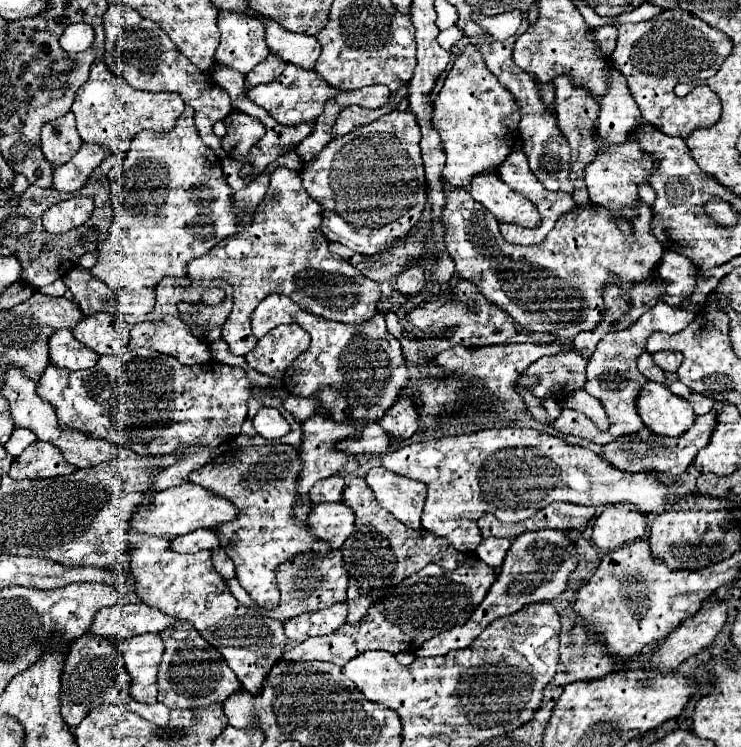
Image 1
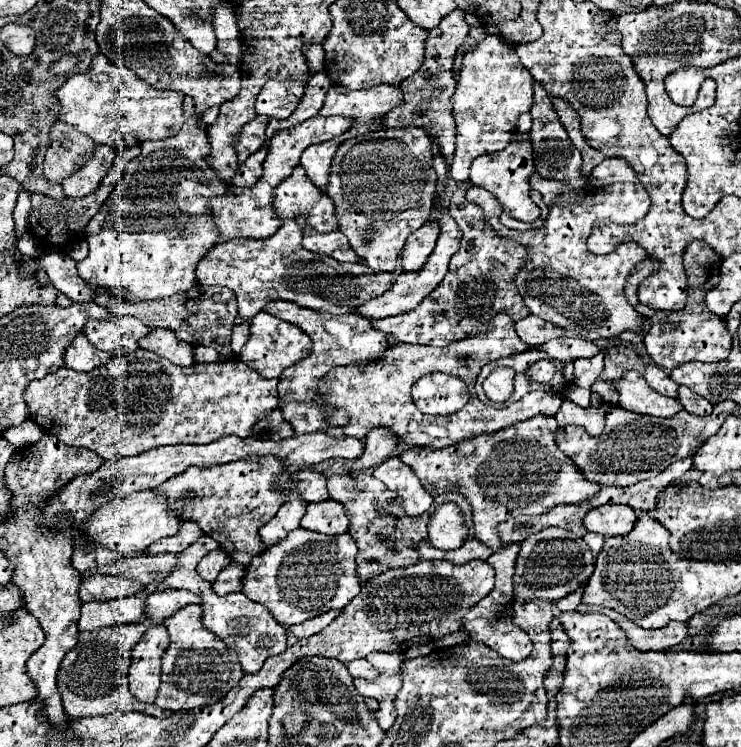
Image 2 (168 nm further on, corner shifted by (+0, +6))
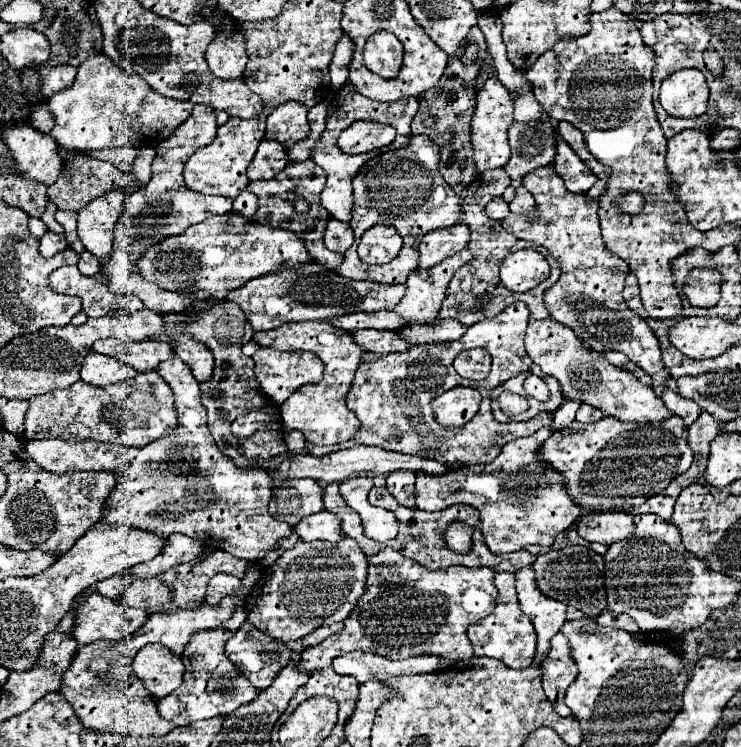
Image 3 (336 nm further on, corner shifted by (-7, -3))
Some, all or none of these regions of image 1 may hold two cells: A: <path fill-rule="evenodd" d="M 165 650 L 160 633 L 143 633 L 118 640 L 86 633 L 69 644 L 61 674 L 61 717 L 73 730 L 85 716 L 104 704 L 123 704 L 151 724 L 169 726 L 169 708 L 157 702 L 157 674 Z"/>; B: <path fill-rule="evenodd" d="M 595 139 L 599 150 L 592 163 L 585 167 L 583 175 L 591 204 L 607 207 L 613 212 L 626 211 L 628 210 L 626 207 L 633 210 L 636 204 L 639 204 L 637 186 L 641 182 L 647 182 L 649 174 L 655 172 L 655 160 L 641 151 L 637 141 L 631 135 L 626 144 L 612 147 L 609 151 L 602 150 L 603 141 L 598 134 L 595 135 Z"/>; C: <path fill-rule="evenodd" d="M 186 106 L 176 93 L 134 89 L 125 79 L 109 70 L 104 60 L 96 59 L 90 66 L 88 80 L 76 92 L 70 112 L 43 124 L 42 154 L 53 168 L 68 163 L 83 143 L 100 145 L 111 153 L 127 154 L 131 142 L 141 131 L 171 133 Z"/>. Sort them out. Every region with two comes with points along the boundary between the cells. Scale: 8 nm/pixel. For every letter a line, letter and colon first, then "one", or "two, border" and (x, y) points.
A: two, border (108, 638), (116, 644), (130, 677), (129, 694), (139, 702), (156, 702)
B: one
C: two, border (71, 110), (77, 133), (83, 142)

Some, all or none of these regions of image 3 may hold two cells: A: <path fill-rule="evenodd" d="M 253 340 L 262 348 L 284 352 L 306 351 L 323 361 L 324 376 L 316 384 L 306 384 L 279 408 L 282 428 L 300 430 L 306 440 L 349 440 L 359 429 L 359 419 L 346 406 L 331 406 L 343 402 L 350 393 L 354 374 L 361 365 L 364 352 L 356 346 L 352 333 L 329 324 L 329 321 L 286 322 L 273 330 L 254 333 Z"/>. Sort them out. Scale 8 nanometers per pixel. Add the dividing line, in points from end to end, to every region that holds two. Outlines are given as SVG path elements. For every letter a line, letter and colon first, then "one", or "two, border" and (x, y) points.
A: one

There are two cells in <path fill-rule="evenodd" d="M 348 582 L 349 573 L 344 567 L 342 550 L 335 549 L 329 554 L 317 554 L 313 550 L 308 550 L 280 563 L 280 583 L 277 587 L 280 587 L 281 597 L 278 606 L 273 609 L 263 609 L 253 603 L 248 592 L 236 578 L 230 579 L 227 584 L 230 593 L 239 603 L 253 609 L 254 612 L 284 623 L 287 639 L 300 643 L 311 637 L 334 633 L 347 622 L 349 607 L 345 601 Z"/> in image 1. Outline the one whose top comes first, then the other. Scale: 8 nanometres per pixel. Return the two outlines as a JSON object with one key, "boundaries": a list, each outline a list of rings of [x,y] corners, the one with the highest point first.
{"boundaries":[[[[341,549],[331,550],[329,554],[317,554],[313,550],[295,555],[291,560],[280,563],[280,601],[273,609],[263,609],[252,602],[248,592],[240,585],[236,578],[227,581],[230,593],[245,607],[253,609],[266,617],[277,619],[281,623],[287,623],[289,619],[295,618],[304,613],[320,611],[331,607],[335,603],[347,601],[347,588],[349,582],[348,570],[344,567],[344,560]]],[[[341,602],[320,611],[304,613],[284,623],[285,635],[297,643],[311,637],[329,635],[347,622],[348,611],[348,605]]]]}

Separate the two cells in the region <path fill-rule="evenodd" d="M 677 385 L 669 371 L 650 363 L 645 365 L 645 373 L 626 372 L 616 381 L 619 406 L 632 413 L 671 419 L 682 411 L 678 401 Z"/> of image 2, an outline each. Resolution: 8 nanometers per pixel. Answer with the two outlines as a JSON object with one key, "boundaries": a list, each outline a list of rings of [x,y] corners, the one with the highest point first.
{"boundaries":[[[[650,363],[650,365],[645,365],[643,377],[648,382],[648,385],[658,391],[658,393],[661,393],[661,395],[677,398],[679,385],[672,380],[669,371],[654,363]]],[[[626,372],[616,381],[615,389],[620,393],[620,408],[632,413],[671,419],[683,410],[678,398],[661,395],[637,372]]]]}

